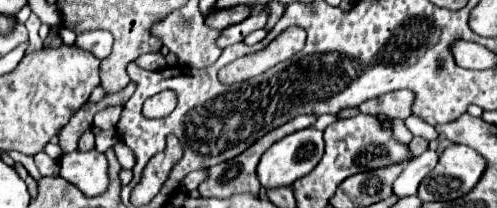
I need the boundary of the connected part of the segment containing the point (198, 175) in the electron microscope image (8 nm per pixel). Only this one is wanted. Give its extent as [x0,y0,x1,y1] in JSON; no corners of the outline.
[183,170,207,192]

